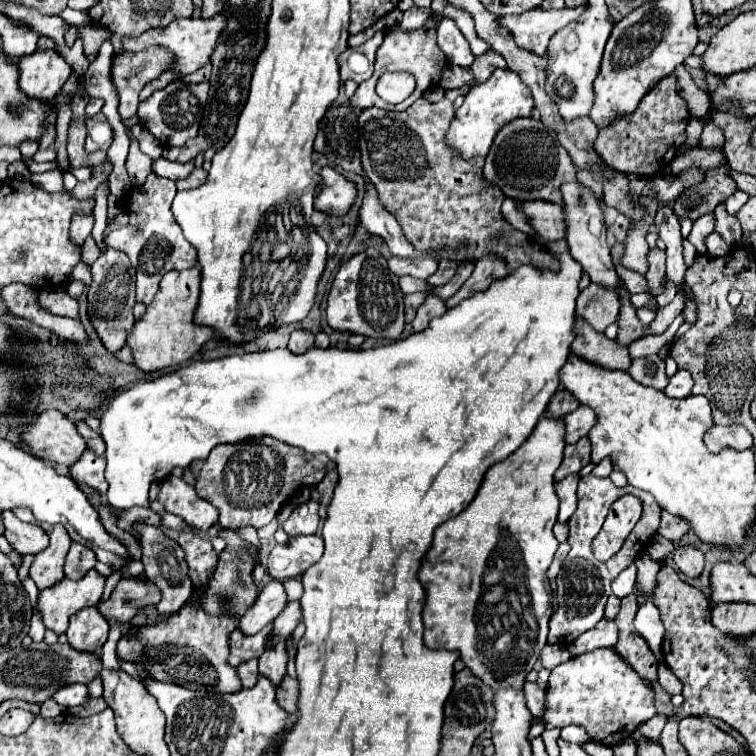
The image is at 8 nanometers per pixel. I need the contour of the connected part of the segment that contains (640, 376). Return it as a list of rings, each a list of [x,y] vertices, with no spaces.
[[[657,355],[633,359],[627,373],[629,373],[635,381],[639,381],[641,385],[645,385],[645,387],[663,389],[663,387],[667,385],[665,361],[661,361]]]

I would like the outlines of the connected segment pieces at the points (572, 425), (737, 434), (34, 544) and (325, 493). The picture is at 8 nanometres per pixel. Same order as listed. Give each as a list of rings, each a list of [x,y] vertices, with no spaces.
[[[581,405],[579,409],[575,409],[573,413],[563,417],[565,421],[565,443],[577,443],[581,437],[585,437],[591,429],[591,425],[597,421],[595,413]]]
[[[727,425],[727,427],[711,427],[705,433],[705,445],[711,453],[719,453],[721,449],[745,451],[751,449],[753,437],[743,425]]]
[[[11,511],[1,513],[1,517],[3,517],[3,525],[5,525],[5,533],[3,535],[7,537],[9,545],[17,553],[21,553],[21,555],[35,555],[35,553],[43,551],[49,545],[49,537],[39,525],[23,523]]]
[[[333,469],[333,471],[329,471],[327,475],[325,475],[325,479],[317,485],[317,491],[319,491],[319,517],[321,519],[325,519],[327,517],[327,507],[329,507],[329,503],[331,503],[331,497],[333,497],[333,489],[335,489],[335,485],[337,485],[337,471]]]

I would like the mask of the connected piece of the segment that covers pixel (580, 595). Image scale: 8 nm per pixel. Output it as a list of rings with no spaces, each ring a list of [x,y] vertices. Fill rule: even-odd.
[[[595,475],[581,477],[579,489],[577,489],[577,499],[579,499],[577,509],[567,521],[569,523],[569,539],[567,541],[571,545],[571,551],[569,551],[567,559],[563,561],[563,567],[557,577],[557,589],[555,589],[557,611],[549,619],[549,639],[547,639],[547,643],[551,643],[551,645],[557,643],[563,647],[569,647],[581,633],[589,631],[591,627],[597,625],[597,621],[603,619],[605,603],[607,603],[607,597],[611,595],[611,581],[623,569],[627,569],[641,551],[647,549],[651,539],[657,535],[657,525],[659,525],[659,515],[661,515],[661,507],[657,505],[657,501],[651,493],[645,493],[631,485],[619,489],[609,479],[599,479]],[[623,495],[639,497],[643,501],[643,515],[637,521],[637,525],[633,527],[633,531],[629,533],[629,537],[625,539],[623,547],[607,563],[595,561],[593,551],[591,551],[591,541],[597,537],[599,527],[603,525],[605,513],[609,511],[609,507]]]

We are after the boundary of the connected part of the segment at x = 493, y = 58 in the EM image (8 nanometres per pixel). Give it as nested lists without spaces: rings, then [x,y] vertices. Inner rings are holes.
[[[489,51],[481,57],[477,57],[475,63],[469,69],[473,69],[473,75],[477,77],[477,83],[485,83],[493,75],[495,69],[507,69],[507,63],[499,53]]]

